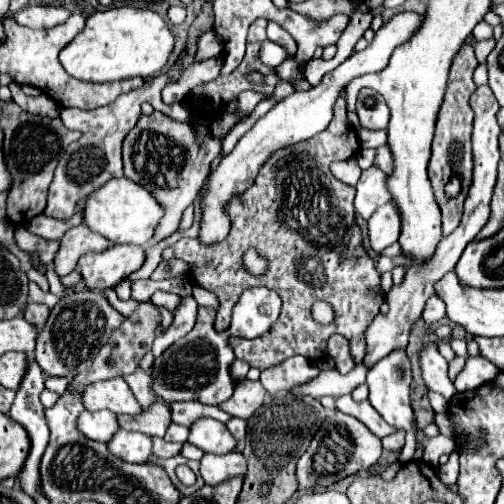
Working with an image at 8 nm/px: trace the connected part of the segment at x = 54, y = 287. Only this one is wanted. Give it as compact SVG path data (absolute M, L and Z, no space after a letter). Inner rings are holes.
M52 266L46 268L46 278L48 278L48 282L50 282L50 292L54 292L56 296L62 296L62 294L64 294L64 286L62 286L60 278L52 272Z

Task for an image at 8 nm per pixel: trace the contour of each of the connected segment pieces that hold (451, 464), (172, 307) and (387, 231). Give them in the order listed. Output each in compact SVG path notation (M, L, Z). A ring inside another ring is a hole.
M452 452L448 464L438 468L438 476L446 486L454 486L456 484L456 478L458 478L458 452Z
M157 291L151 298L151 301L159 306L163 306L171 311L172 314L175 313L177 306L181 302L181 297L176 294L170 294L164 291Z
M388 202L378 208L368 220L370 228L370 246L376 252L382 252L386 246L394 244L400 236L400 212L396 212L396 204Z

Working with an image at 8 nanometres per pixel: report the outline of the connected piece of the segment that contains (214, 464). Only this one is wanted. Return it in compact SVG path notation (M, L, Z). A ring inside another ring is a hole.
M230 452L226 456L218 454L204 454L200 474L206 484L216 486L220 482L226 482L230 478L244 478L246 476L246 460L242 452Z

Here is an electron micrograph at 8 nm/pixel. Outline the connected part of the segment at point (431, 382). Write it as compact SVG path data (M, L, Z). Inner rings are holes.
M426 342L422 346L420 368L422 368L422 380L430 390L440 392L446 400L450 400L456 394L454 384L448 378L448 362L444 356L438 354L436 342Z

